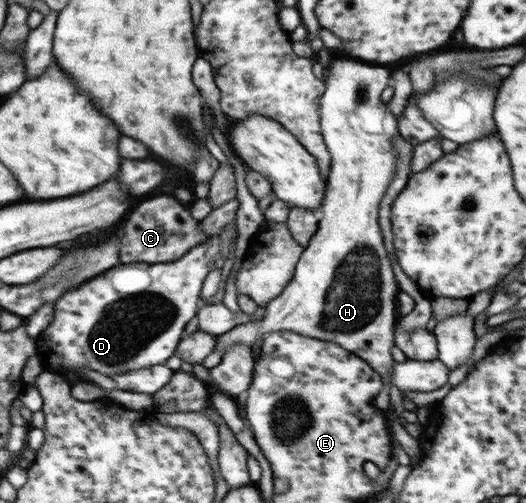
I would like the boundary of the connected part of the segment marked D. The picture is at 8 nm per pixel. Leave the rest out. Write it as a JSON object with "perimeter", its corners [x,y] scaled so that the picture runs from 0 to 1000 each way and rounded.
{"perimeter":[[[399,471],[388,487],[380,487],[371,495],[365,495],[357,507],[350,509],[348,515],[331,521],[317,523],[297,523],[285,527],[279,521],[272,523],[240,523],[224,527],[175,557],[167,557],[163,565],[152,569],[152,577],[141,577],[141,581],[129,581],[127,588],[122,588],[106,604],[106,632],[101,636],[101,644],[84,660],[84,672],[72,674],[72,688],[76,700],[70,708],[82,722],[86,738],[114,740],[118,736],[118,716],[129,732],[129,736],[152,740],[152,736],[183,736],[207,750],[224,748],[224,744],[240,744],[240,740],[251,740],[251,736],[278,736],[278,732],[293,732],[300,724],[316,724],[327,708],[338,704],[342,682],[354,668],[354,648],[376,630],[380,612],[384,610],[384,577],[388,561],[394,557],[395,545],[401,545],[405,537],[416,531],[414,505],[418,503],[418,471]]]}

